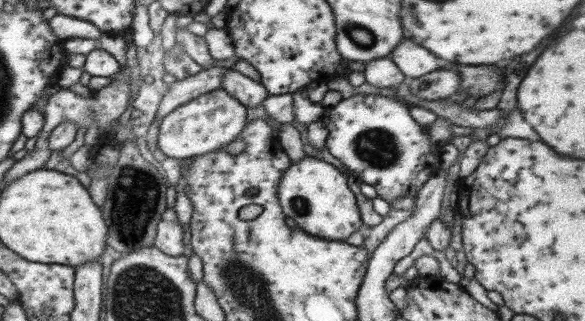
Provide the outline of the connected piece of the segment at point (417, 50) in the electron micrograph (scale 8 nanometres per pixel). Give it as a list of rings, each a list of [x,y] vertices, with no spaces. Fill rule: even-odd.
[[[412,41],[398,43],[394,49],[396,51],[392,51],[388,57],[392,58],[394,63],[398,65],[406,80],[410,80],[412,77],[420,77],[420,75],[430,73],[430,71],[450,69],[452,67],[452,63],[448,63],[448,61],[444,61],[440,57],[434,57],[430,51],[426,51],[420,45],[414,45]]]

